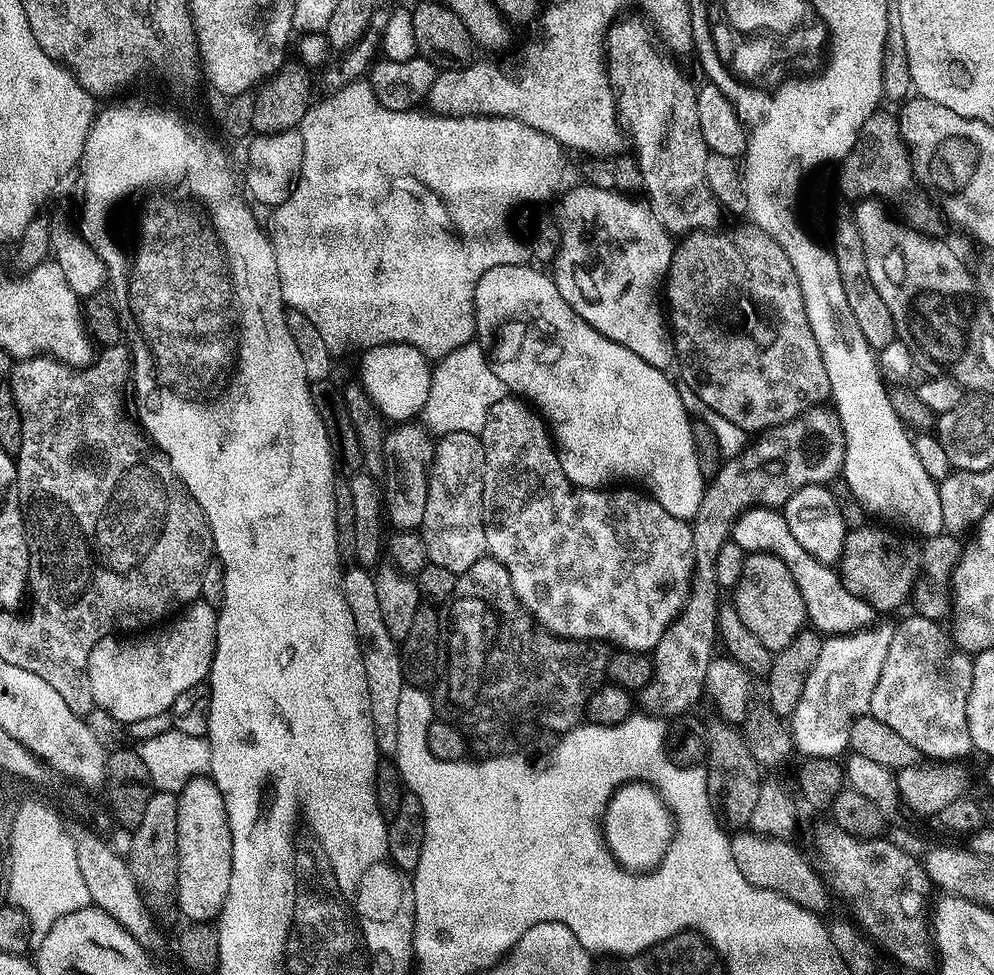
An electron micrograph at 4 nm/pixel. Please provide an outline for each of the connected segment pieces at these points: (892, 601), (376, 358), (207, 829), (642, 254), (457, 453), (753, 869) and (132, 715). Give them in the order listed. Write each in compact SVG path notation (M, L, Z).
M865 526L851 529L844 537L844 549L838 565L844 588L850 590L854 598L869 604L876 614L892 612L906 604L922 576L921 545L915 539L904 541L902 537L895 536L900 534L884 528Z
M379 344L367 349L363 353L364 358L360 362L360 377L358 382L367 393L372 405L379 410L381 416L388 422L412 422L423 413L426 406L426 398L430 398L430 382L432 381L433 365L429 357L422 354L409 344Z
M195 776L187 781L178 793L180 805L180 870L178 891L174 900L180 903L180 912L188 922L212 922L217 919L230 890L232 873L232 835L222 802L222 790L205 776Z
M587 182L577 183L559 197L560 249L554 261L554 279L558 294L562 294L569 306L594 326L598 334L618 342L618 346L626 346L626 350L634 350L634 354L650 362L650 366L668 370L674 364L674 349L662 307L662 285L672 261L674 240L643 199L632 199L636 198L623 192L602 190Z
M446 434L434 444L434 455L428 469L428 493L426 494L426 514L422 525L428 563L442 566L457 574L470 570L486 554L486 534L482 518L482 482L484 481L484 447L479 435Z
M740 830L730 839L730 854L734 854L734 863L742 870L742 878L755 888L774 890L790 902L798 902L806 910L824 914L830 901L830 892L819 871L792 845L791 839L779 840L773 836L764 836L751 830Z
M193 602L163 626L141 631L133 635L136 636L133 640L124 640L128 638L117 638L115 635L102 638L94 646L94 650L90 650L88 659L90 690L94 694L96 708L105 708L114 719L121 720L121 725L127 726L138 722L138 718L154 718L154 714L168 712L174 698L178 698L182 690L201 687L207 681L208 671L212 669L217 615L215 607L203 602Z

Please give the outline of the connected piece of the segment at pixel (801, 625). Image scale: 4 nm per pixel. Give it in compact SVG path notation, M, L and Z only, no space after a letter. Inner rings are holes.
M754 552L744 557L742 578L734 589L734 603L742 622L750 626L755 636L766 645L768 651L781 652L808 624L806 602L802 600L802 590L790 578L786 562L782 562L769 552Z

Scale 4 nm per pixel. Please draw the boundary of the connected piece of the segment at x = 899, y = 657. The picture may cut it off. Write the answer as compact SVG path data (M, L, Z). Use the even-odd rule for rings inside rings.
M910 614L896 624L885 665L871 694L869 715L910 742L923 757L951 762L973 751L966 703L973 685L973 659L957 648L939 621Z

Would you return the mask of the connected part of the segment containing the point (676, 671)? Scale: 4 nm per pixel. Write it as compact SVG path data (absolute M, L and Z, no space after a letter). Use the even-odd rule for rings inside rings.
M817 406L809 412L804 412L798 418L780 424L777 428L770 428L759 437L756 445L751 445L749 454L739 458L727 459L721 463L720 468L705 483L702 502L698 502L698 514L691 518L692 526L692 585L688 588L688 597L682 610L672 619L672 625L665 630L662 638L658 638L654 649L654 663L652 680L638 692L638 700L644 703L643 711L648 714L660 716L679 717L687 713L700 696L705 695L706 670L710 670L710 662L718 648L716 635L716 619L722 603L722 589L716 577L715 562L718 550L722 550L725 540L732 535L732 524L748 508L774 508L779 509L798 490L808 484L827 485L841 475L844 467L844 432L840 428L840 420L835 411L827 407Z

